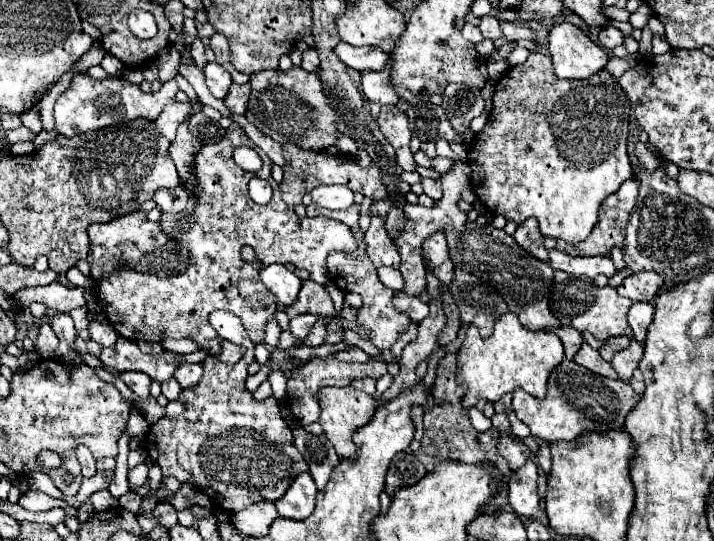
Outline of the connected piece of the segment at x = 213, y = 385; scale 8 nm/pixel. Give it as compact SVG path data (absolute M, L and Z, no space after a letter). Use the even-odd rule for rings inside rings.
M246 339L244 347L244 357L234 365L206 357L200 383L184 389L178 397L184 403L184 413L158 419L146 435L146 451L160 465L162 475L194 483L216 507L234 513L258 501L278 501L292 481L308 471L308 463L296 449L292 431L278 411L278 401L274 397L256 401L244 389L248 365L256 361L254 343Z

